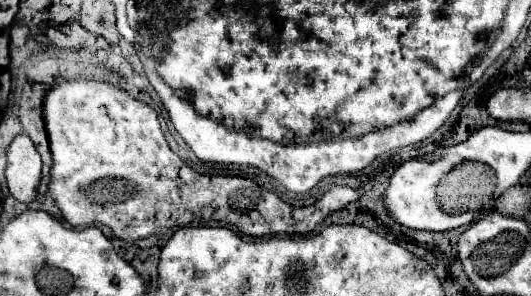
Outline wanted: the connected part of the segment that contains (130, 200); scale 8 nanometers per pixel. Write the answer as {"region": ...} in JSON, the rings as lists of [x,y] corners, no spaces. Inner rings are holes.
{"region":[[[57,78],[55,84],[51,86],[51,90],[45,94],[43,98],[43,120],[45,120],[45,130],[47,130],[47,136],[49,136],[49,148],[51,148],[51,156],[53,156],[53,166],[51,166],[51,180],[49,180],[49,196],[55,200],[57,208],[61,210],[63,218],[71,224],[71,226],[89,226],[89,224],[105,224],[113,230],[113,234],[125,242],[131,242],[139,248],[151,248],[157,244],[157,240],[167,232],[167,230],[175,230],[175,228],[183,228],[183,226],[189,226],[193,222],[209,222],[209,220],[217,220],[217,222],[227,222],[231,226],[235,226],[241,234],[245,236],[275,236],[275,234],[311,234],[315,230],[315,226],[319,222],[325,220],[327,214],[335,212],[335,210],[341,210],[345,208],[349,202],[355,202],[359,198],[359,194],[349,188],[349,186],[333,186],[323,198],[319,198],[315,204],[311,206],[305,206],[305,208],[293,208],[291,204],[283,202],[279,196],[259,188],[253,180],[249,178],[241,178],[241,176],[233,176],[233,178],[225,178],[225,176],[207,176],[207,174],[199,174],[195,170],[191,170],[167,144],[161,128],[159,128],[159,118],[155,114],[153,108],[149,108],[145,102],[129,96],[127,92],[121,92],[121,88],[109,84],[109,82],[103,82],[103,80],[95,80],[95,78],[73,78],[73,80],[63,80],[63,78]]]}

